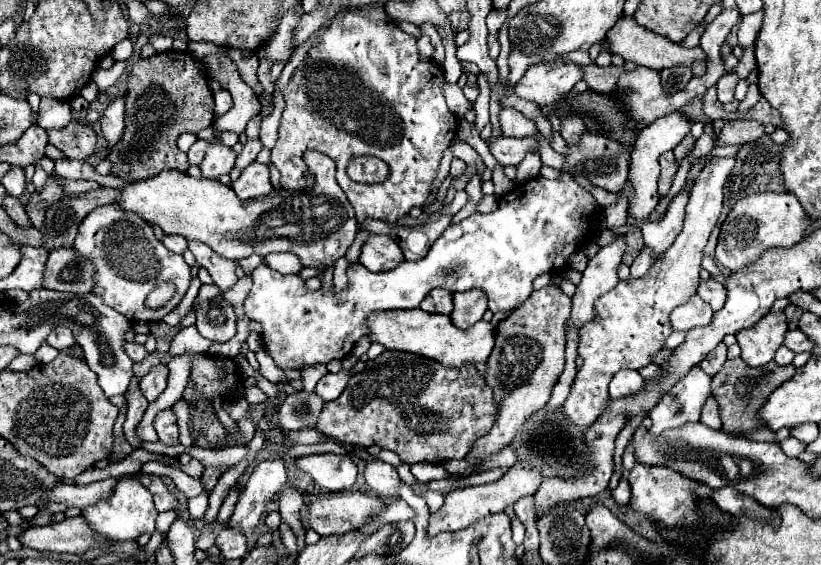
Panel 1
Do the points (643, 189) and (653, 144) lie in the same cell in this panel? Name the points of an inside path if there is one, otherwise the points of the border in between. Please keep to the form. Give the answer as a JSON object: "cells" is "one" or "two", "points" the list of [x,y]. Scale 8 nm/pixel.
{"cells":"one","points":[[647,167]]}

